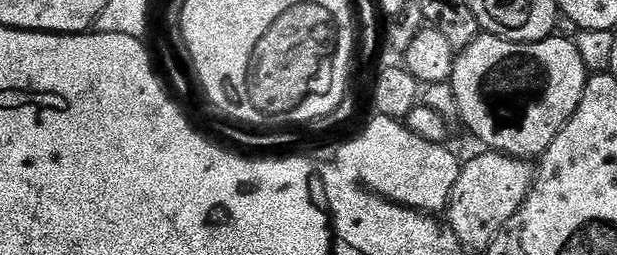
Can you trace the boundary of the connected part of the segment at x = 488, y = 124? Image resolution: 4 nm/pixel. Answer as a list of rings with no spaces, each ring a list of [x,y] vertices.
[[[482,33],[472,45],[457,52],[449,82],[456,93],[457,118],[466,122],[467,129],[483,143],[483,148],[517,159],[537,160],[545,155],[560,129],[574,116],[580,97],[584,97],[588,70],[577,45],[570,39],[558,38],[551,37],[539,43],[513,43]]]

